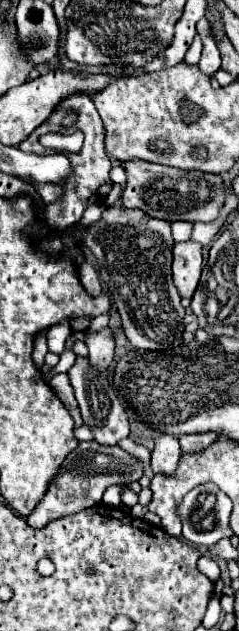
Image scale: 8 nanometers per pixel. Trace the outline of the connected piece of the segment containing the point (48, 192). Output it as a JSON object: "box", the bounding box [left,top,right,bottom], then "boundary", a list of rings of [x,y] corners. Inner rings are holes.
{"box":[34,184,62,204],"boundary":[[[47,184],[44,186],[34,186],[35,190],[39,193],[45,204],[54,202],[62,198],[62,189],[57,185]]]}

